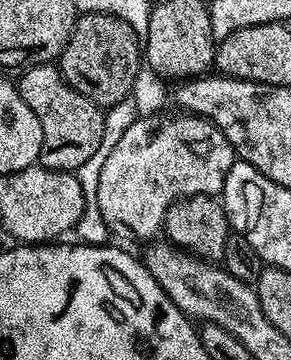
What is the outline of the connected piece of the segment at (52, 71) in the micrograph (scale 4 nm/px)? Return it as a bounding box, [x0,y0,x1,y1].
[18,65,105,171]

